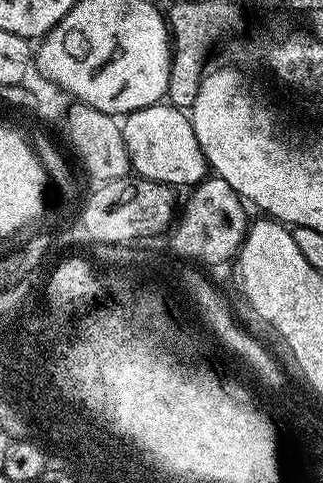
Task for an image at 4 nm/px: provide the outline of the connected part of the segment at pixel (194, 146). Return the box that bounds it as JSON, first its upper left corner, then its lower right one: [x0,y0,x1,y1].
[121,101,208,189]

